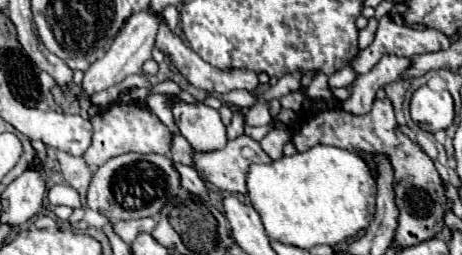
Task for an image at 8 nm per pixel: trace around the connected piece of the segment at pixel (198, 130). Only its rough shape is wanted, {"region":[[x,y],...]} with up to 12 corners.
{"region":[[167,96],[181,136],[199,150],[227,144],[219,112]]}

